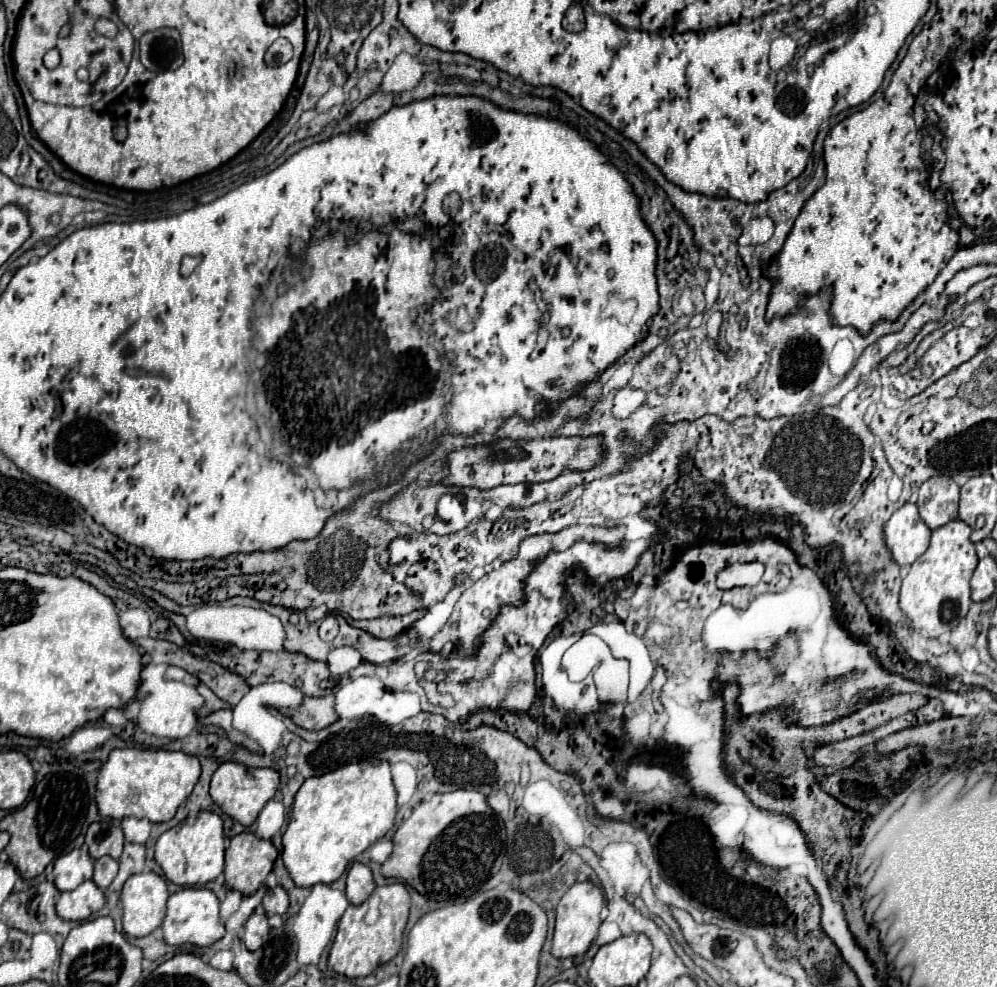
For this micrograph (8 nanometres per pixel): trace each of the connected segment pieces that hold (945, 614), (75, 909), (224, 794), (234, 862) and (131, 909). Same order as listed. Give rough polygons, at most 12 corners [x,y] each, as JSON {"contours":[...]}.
{"contours":[[[972,528],[932,532],[900,608],[930,638],[966,616],[978,564]],[[92,880],[60,894],[56,912],[80,922],[106,902]],[[224,762],[210,796],[232,820],[250,826],[274,798],[272,768]],[[252,832],[226,848],[226,888],[254,894],[278,852]],[[134,874],[122,888],[122,928],[148,936],[166,916],[166,882]]]}

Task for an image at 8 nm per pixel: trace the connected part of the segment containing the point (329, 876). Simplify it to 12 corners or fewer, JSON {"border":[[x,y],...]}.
{"border":[[388,762],[308,778],[282,836],[294,884],[332,884],[394,826]]}

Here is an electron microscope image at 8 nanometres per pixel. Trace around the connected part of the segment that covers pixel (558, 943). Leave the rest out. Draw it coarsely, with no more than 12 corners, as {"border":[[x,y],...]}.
{"border":[[576,882],[556,906],[552,956],[578,958],[600,928],[604,896]]}

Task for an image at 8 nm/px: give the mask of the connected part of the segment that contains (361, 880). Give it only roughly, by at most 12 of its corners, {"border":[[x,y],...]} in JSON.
{"border":[[352,864],[346,878],[350,904],[362,904],[376,888],[366,864]]}

